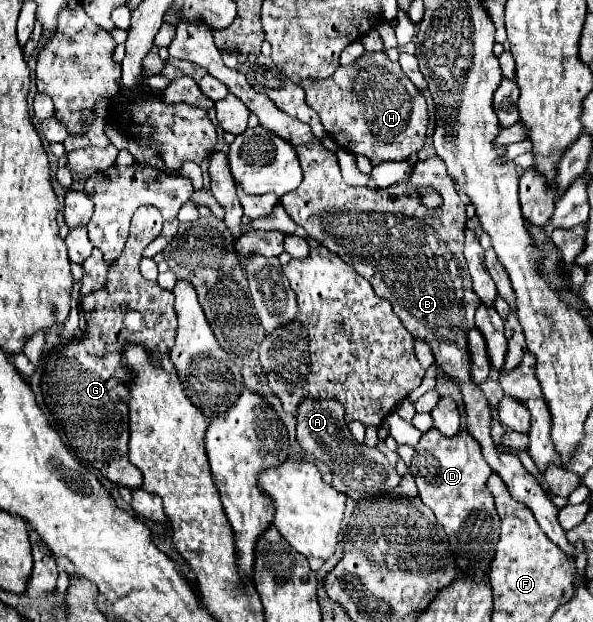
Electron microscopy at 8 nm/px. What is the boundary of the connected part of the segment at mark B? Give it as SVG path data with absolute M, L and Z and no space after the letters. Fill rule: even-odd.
M181 21L181 25L177 25L177 37L169 45L169 55L205 67L213 77L221 79L227 85L229 93L241 99L249 107L249 111L257 115L259 123L265 129L285 137L289 143L295 143L303 169L303 181L295 191L281 197L281 203L287 209L289 217L297 225L301 225L309 237L337 253L345 263L353 265L355 271L373 285L373 291L393 305L393 311L401 319L405 329L415 339L421 339L431 347L435 363L461 385L467 431L479 441L489 467L501 475L501 479L509 487L511 497L525 503L533 511L545 535L555 541L565 553L573 555L575 547L567 543L565 531L557 521L559 509L543 493L539 481L521 465L519 457L515 453L499 451L493 443L493 409L481 387L473 385L473 377L469 373L471 361L465 337L469 335L471 327L475 327L475 311L481 303L477 301L477 295L469 285L469 273L465 273L465 205L455 191L453 177L449 177L445 163L437 155L433 155L425 161L417 161L407 181L395 183L385 189L351 187L341 177L337 157L333 153L327 153L327 149L311 133L311 127L307 123L301 123L299 119L281 111L265 93L257 93L247 83L243 73L225 67L221 51L213 43L213 35L209 33L209 29L205 29L205 25L201 25L201 21ZM419 187L433 187L443 197L443 203L435 209L429 209L427 205L423 205L421 195L417 193Z

